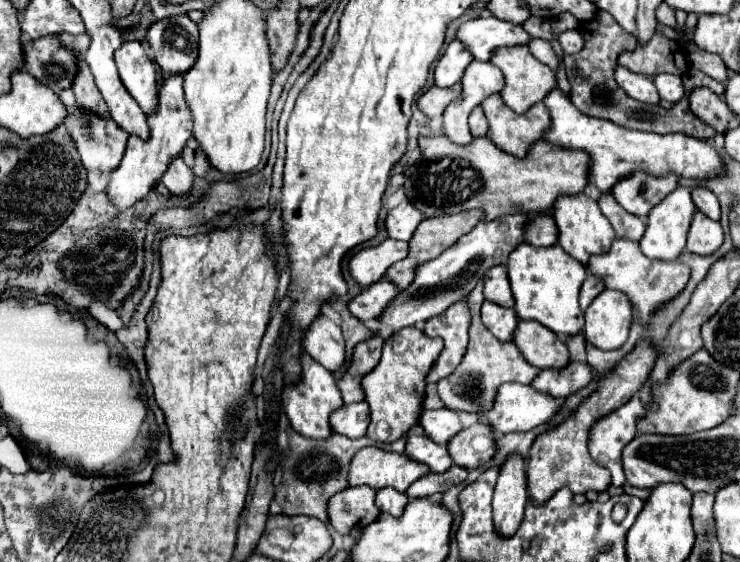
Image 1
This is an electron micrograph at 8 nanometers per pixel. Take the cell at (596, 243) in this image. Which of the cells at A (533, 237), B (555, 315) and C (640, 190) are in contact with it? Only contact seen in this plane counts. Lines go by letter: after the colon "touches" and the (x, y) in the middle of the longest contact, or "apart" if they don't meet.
A: touches (556, 226)
B: touches (570, 255)
C: apart

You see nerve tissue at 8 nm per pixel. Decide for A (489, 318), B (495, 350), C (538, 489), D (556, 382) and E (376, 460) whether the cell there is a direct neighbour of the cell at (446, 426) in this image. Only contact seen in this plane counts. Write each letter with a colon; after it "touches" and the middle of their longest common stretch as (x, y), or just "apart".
A: apart
B: touches (451, 409)
C: apart
D: apart
E: apart

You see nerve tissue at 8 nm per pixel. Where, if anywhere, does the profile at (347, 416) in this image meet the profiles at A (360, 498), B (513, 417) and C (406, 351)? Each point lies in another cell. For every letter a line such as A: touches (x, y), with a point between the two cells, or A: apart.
A: apart
B: apart
C: touches (369, 416)

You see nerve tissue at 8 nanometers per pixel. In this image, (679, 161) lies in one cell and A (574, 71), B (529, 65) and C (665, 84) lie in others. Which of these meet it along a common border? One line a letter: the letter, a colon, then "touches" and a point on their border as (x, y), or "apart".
A: touches (631, 128)
B: touches (549, 93)
C: apart

